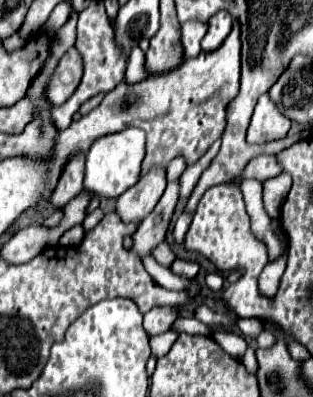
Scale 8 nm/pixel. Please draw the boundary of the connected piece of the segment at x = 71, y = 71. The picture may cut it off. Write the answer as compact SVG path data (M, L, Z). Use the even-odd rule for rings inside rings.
M71 47L57 63L53 75L45 83L45 97L51 105L65 103L77 89L83 77L83 59L75 47Z

